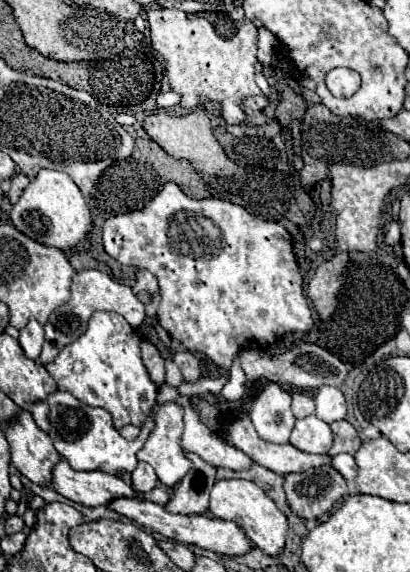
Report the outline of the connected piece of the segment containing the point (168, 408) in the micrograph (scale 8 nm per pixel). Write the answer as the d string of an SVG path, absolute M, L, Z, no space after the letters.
M163 402L163 404L155 404L153 410L153 420L155 420L155 428L151 430L145 446L137 452L137 460L143 460L147 464L151 464L159 476L159 480L165 486L173 486L175 482L179 482L187 470L191 468L191 462L185 458L183 448L181 448L181 434L183 434L183 408L179 408L173 402Z

